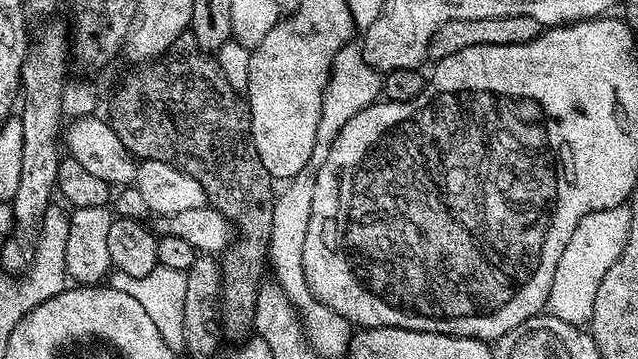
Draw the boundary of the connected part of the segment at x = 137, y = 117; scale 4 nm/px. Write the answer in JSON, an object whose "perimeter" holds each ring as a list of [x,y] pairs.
{"perimeter":[[[189,32],[173,40],[171,47],[160,58],[132,70],[135,71],[124,76],[123,83],[116,88],[115,95],[111,98],[109,121],[113,132],[117,132],[121,144],[125,144],[127,151],[135,155],[136,159],[161,160],[193,176],[193,180],[197,180],[197,184],[201,184],[201,188],[207,193],[210,205],[227,218],[238,237],[239,234],[243,237],[240,242],[239,239],[232,241],[222,251],[219,290],[222,333],[227,333],[234,340],[242,339],[252,329],[255,320],[257,292],[265,278],[263,266],[265,270],[273,228],[273,208],[277,197],[276,183],[269,172],[265,172],[265,164],[261,164],[261,156],[257,156],[257,148],[253,144],[251,110],[247,106],[246,97],[235,90],[229,80],[225,80],[225,72],[221,72],[218,57],[203,50]]]}

